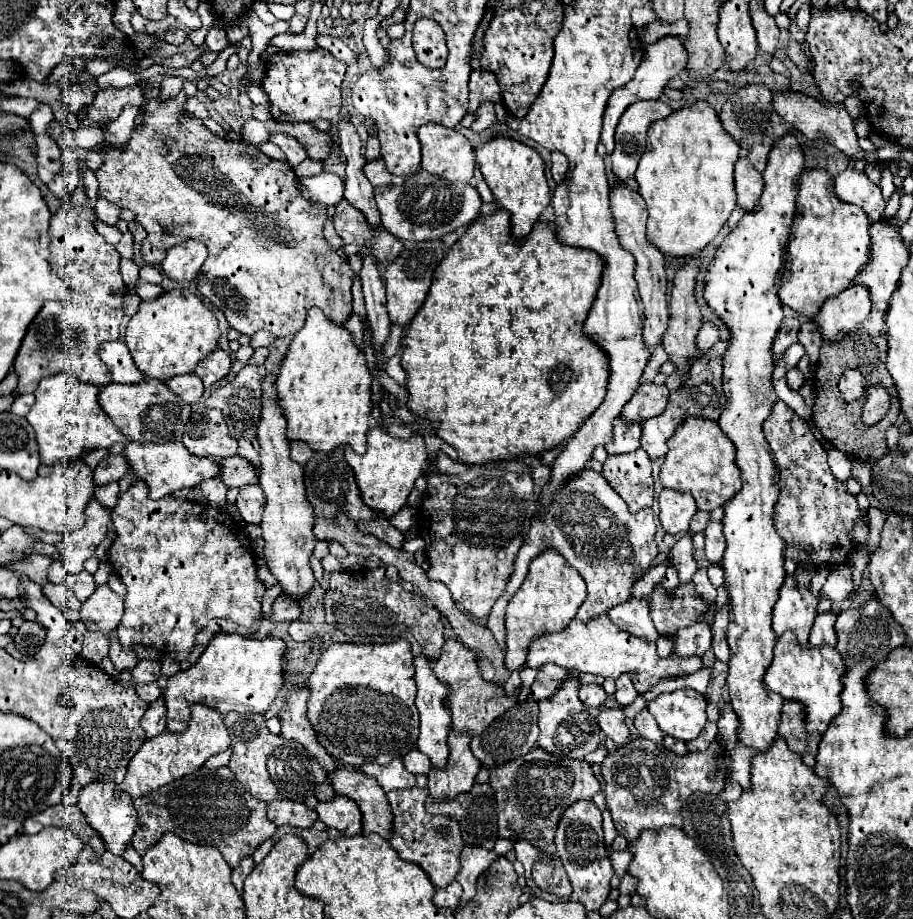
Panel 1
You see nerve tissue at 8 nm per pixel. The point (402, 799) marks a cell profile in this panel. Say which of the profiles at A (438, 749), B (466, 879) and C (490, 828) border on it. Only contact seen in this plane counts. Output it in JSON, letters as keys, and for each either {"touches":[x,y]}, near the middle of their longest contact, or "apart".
{"A":"apart","B":{"touches":[459,861]},"C":{"touches":[447,815]}}

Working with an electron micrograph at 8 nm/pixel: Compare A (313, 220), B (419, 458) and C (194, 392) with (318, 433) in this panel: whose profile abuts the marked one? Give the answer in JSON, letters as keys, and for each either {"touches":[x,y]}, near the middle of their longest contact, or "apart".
{"A":{"touches":[323,313]},"B":{"touches":[355,450]},"C":"apart"}

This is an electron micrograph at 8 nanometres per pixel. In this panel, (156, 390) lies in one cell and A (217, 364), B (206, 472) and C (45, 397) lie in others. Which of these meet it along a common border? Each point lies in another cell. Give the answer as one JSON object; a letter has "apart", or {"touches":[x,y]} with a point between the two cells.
{"A":"apart","B":{"touches":[154,442]},"C":{"touches":[109,416]}}

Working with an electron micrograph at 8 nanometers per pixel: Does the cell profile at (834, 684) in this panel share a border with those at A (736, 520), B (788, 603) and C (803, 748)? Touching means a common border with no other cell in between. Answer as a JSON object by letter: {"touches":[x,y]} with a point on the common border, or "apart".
{"A":{"touches":[766,671]},"B":{"touches":[795,637]},"C":{"touches":[803,716]}}

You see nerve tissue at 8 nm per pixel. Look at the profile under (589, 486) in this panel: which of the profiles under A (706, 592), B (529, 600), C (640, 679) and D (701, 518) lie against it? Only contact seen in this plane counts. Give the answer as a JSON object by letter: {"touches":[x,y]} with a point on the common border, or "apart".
{"A":"apart","B":{"touches":[524,579]},"C":{"touches":[590,619]},"D":"apart"}

